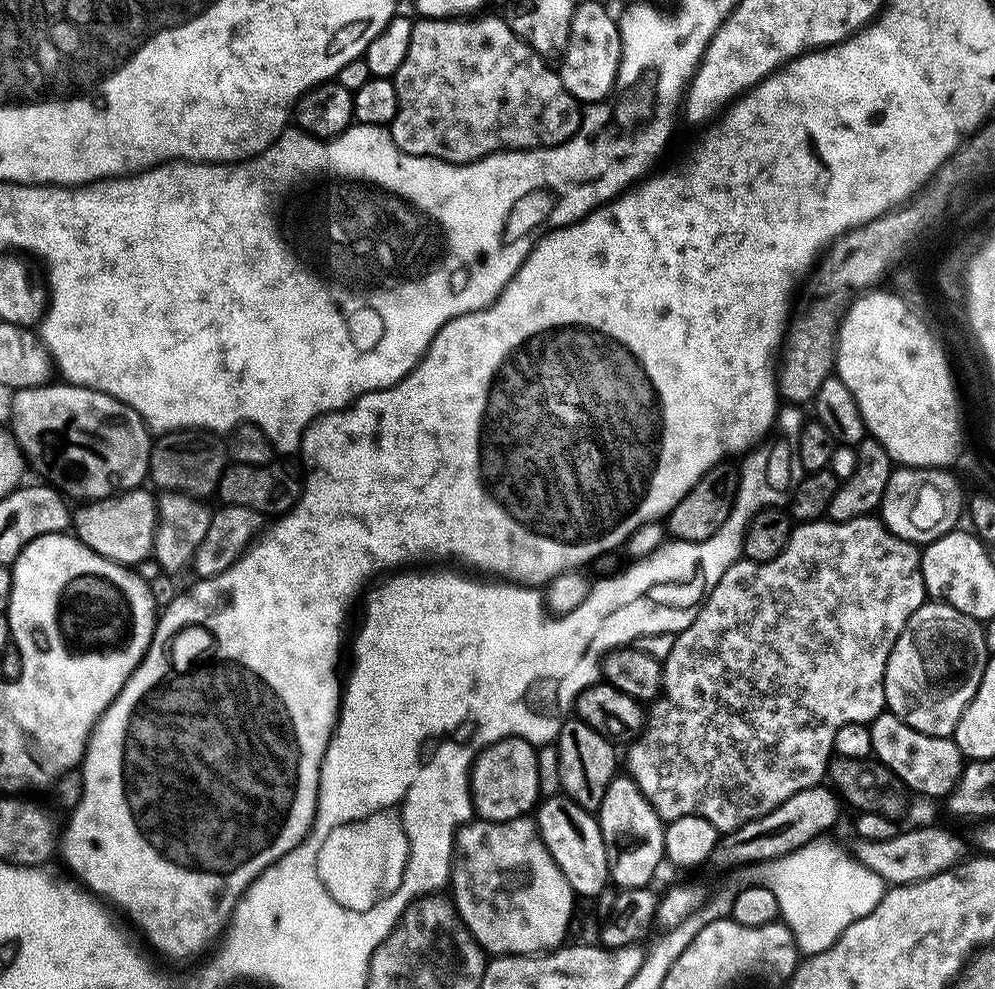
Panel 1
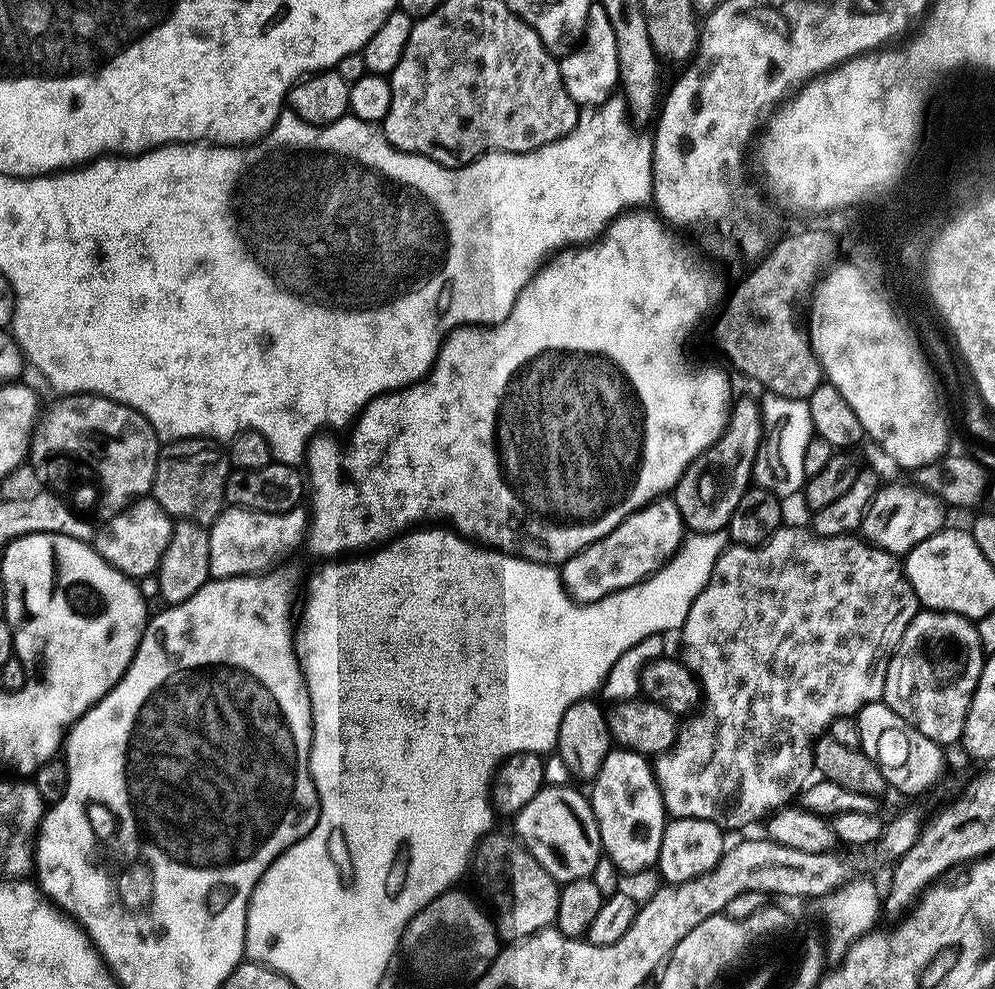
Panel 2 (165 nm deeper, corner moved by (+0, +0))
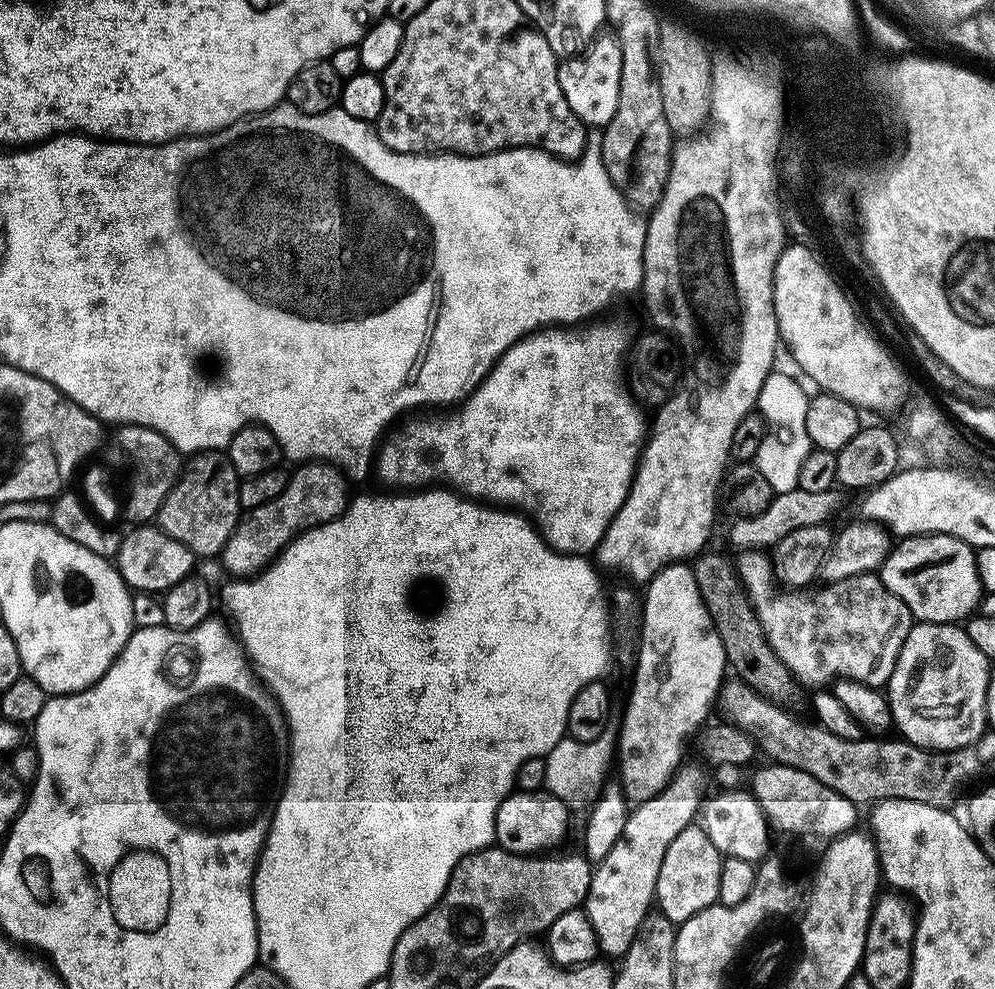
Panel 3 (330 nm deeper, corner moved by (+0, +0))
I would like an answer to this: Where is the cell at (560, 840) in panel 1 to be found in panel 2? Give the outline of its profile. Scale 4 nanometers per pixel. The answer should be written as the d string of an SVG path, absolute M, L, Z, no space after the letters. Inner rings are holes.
M541 788L538 794L534 794L534 798L530 798L530 802L526 802L526 806L522 806L520 812L515 813L514 820L516 832L520 835L519 843L558 882L589 879L594 866L602 859L600 831L594 818L591 799L585 793L583 796L576 788Z

